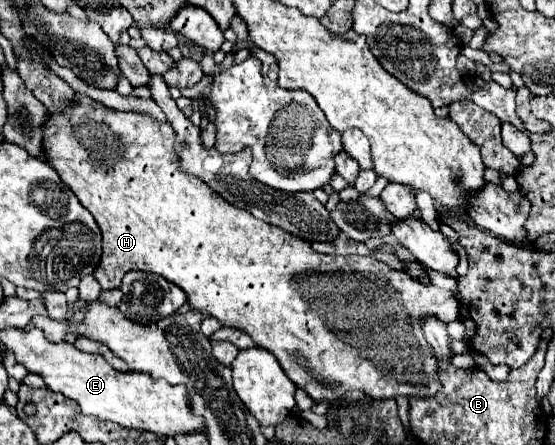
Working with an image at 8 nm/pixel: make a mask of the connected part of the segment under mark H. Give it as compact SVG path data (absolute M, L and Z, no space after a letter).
M76 93L74 105L70 109L66 109L64 113L52 113L52 117L44 129L44 147L46 147L46 159L48 159L50 167L56 169L60 179L74 191L74 195L80 199L80 203L94 215L94 219L102 231L102 257L100 257L98 267L94 269L94 277L102 289L118 289L124 273L128 273L128 271L146 271L146 273L154 273L154 275L168 279L170 283L178 285L186 293L192 309L198 309L204 315L218 319L226 327L234 327L234 329L248 333L258 347L268 349L280 361L282 369L296 383L296 387L306 391L316 403L322 403L322 401L334 403L350 391L364 391L372 399L388 399L388 397L398 397L398 395L430 397L442 389L442 383L438 379L438 363L434 359L432 347L424 339L422 321L428 315L434 315L442 323L460 319L458 301L452 297L450 291L410 279L410 275L406 275L402 271L394 271L386 263L382 263L374 257L316 253L306 239L290 235L270 223L262 223L262 221L254 219L248 211L242 211L242 209L226 203L218 193L214 193L210 187L206 187L206 183L202 183L200 179L194 179L192 175L186 175L184 171L178 169L180 165L178 165L178 157L174 153L174 129L166 121L162 123L148 115L122 113L116 109L108 109L108 107L92 101L90 97Z

